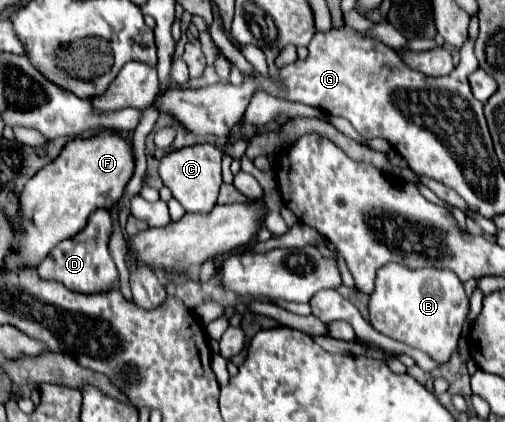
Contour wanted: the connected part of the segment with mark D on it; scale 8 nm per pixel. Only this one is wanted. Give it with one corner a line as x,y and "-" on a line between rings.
96,210
88,218
88,224
84,230
80,230
76,236
62,240
40,264
38,272
42,272
42,278
50,278
56,282
62,282
66,288
74,292
84,294
96,294
106,292
116,286
118,272
112,262
112,256
108,252
108,240
112,236
112,212
110,210

